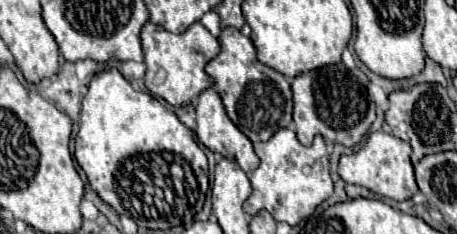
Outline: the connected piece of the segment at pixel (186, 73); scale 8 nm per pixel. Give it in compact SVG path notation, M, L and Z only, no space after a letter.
M146 22L140 38L144 48L144 62L148 66L146 88L152 96L162 98L172 106L188 106L200 96L200 92L214 84L204 68L212 58L218 56L220 42L200 22L194 22L184 34L172 34L162 26Z

